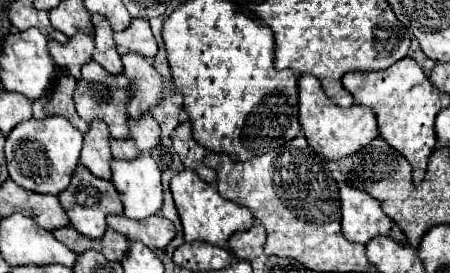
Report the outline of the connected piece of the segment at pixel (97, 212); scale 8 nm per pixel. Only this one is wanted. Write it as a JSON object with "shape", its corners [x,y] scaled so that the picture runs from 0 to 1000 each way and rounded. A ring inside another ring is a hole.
{"shape":[[[173,604],[156,678],[129,714],[133,722],[133,751],[142,758],[142,773],[151,780],[151,802],[160,817],[160,832],[169,846],[178,846],[182,861],[200,868],[200,875],[222,875],[236,846],[236,788],[253,788],[253,780],[271,780],[271,736],[253,692],[253,678],[236,656],[209,648],[187,604]]]}

